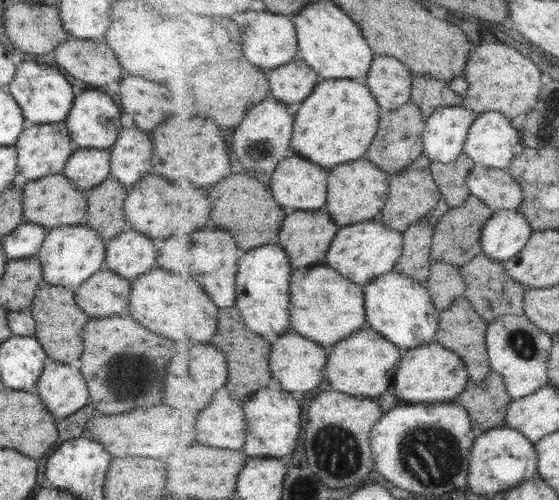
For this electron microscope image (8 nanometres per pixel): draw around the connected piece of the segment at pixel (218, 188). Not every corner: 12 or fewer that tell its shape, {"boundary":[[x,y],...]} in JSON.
{"boundary":[[248,175],[210,187],[212,221],[242,251],[276,241],[284,211]]}

